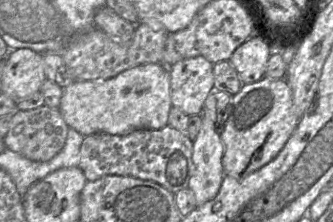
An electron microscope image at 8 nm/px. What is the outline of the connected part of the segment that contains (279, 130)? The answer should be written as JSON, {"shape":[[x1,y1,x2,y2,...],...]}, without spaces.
{"shape":[[265,76,253,84,243,84,240,91,232,96,230,113,220,131,224,144,224,176,244,178,269,163,285,146,299,121,292,91,285,79]]}

